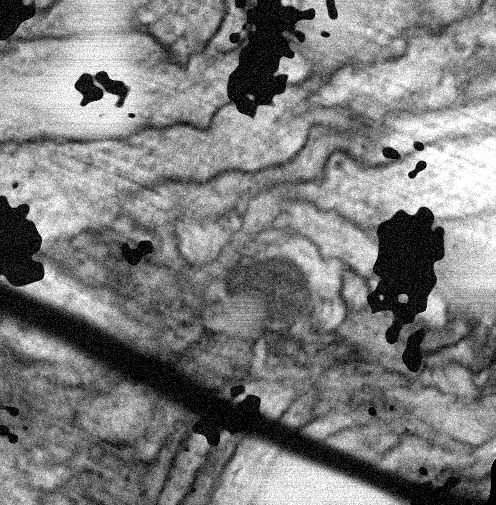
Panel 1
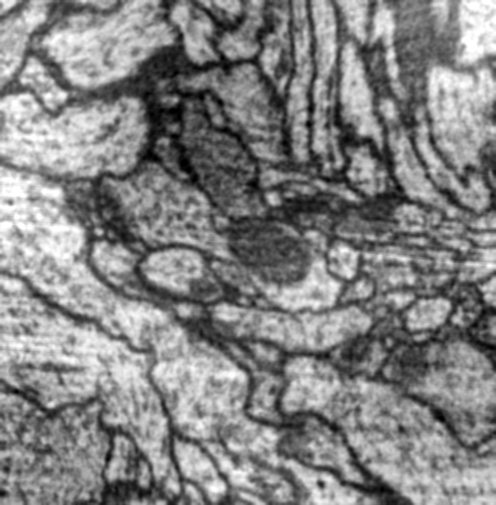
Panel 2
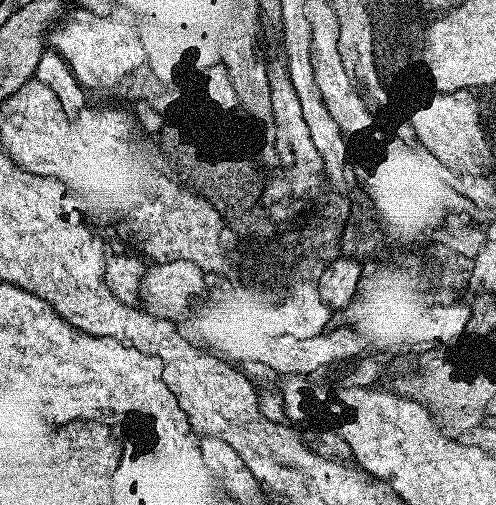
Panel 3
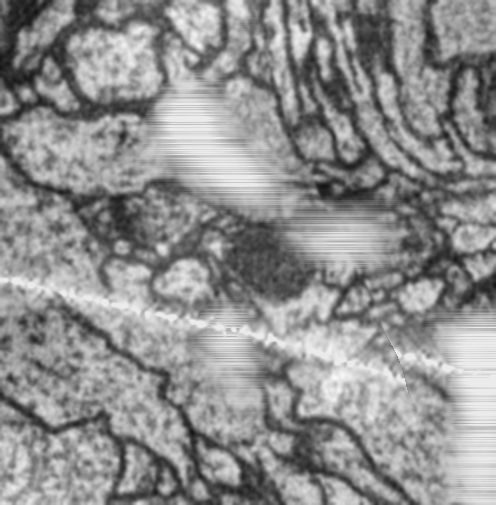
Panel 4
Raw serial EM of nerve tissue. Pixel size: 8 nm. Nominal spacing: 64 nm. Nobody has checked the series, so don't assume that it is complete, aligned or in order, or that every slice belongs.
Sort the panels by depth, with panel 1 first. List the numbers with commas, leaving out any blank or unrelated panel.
1, 4, 2, 3

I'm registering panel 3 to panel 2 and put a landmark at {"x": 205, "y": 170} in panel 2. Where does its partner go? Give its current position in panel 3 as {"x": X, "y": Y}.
{"x": 209, "y": 184}

